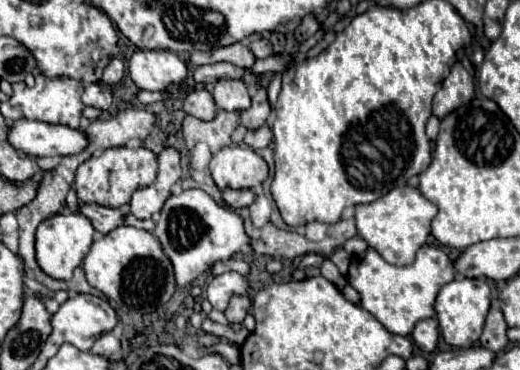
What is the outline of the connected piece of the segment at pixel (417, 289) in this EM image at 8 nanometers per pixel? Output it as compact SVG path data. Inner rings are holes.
M424 244L414 264L410 266L392 266L388 264L374 248L368 248L364 254L354 256L348 270L348 282L360 292L362 308L368 310L388 332L408 336L414 330L414 324L426 318L432 318L434 302L440 288L456 278L454 262L450 256L436 246Z

